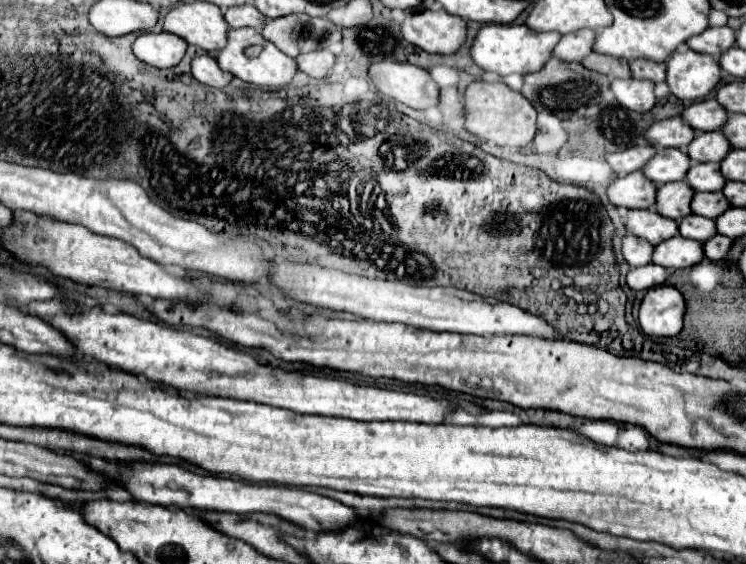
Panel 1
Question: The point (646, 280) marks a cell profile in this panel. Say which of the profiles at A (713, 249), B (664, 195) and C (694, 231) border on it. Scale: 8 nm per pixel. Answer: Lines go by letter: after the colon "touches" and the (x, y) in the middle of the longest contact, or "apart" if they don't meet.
A: apart
B: apart
C: apart

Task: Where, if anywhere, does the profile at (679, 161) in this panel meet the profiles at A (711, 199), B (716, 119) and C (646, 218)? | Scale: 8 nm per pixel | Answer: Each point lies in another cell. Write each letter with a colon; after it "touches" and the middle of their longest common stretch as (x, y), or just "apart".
A: apart
B: apart
C: apart

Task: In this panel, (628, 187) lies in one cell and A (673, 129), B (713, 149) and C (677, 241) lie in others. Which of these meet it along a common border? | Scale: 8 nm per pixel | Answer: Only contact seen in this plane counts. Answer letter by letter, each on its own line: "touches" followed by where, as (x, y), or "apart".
A: apart
B: apart
C: apart

